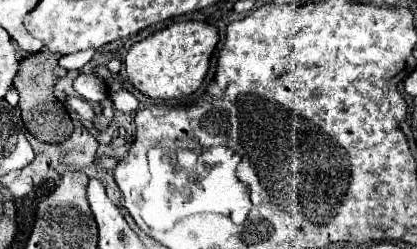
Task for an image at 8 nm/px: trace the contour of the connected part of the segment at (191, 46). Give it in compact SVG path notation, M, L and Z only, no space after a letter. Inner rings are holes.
M188 20L188 22L176 22L166 26L164 30L158 30L150 34L148 38L136 42L128 54L126 54L126 74L128 80L136 90L150 98L170 100L178 96L188 96L194 90L200 88L208 66L210 56L218 44L218 28L208 22Z

